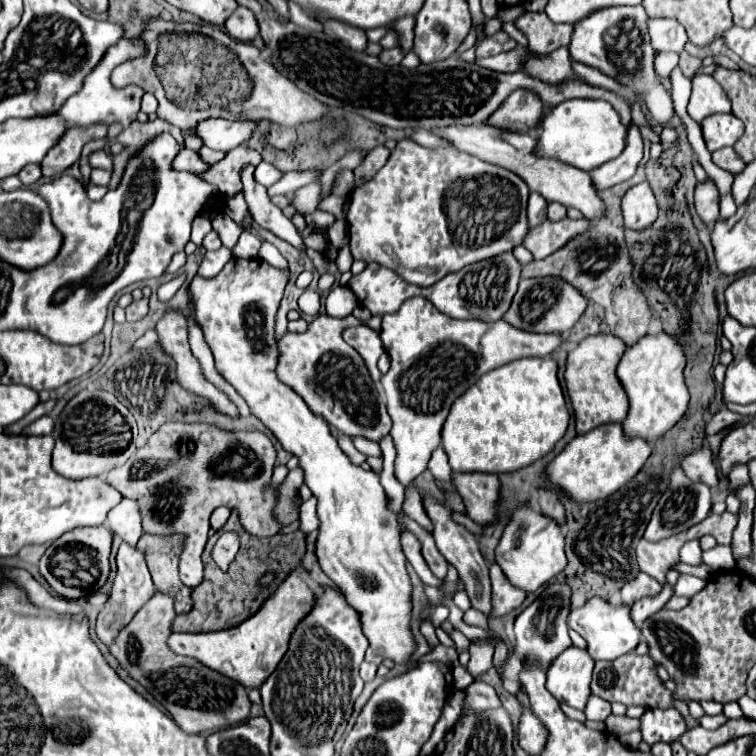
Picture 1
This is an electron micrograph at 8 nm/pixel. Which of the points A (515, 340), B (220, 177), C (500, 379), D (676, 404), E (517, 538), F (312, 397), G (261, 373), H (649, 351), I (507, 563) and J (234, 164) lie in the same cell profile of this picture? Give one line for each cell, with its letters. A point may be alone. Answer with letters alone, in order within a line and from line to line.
A
B J
C
D H
E I
F
G

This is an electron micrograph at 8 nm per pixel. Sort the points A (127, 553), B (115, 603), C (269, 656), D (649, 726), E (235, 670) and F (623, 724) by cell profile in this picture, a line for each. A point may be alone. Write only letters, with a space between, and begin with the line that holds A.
A B
C E
D
F

